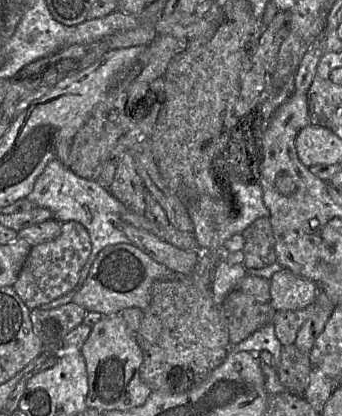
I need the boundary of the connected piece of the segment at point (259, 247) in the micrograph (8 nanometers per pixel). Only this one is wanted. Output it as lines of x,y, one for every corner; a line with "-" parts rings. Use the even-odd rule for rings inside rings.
269,217
252,222
242,233
246,269
262,269
276,262
274,235

